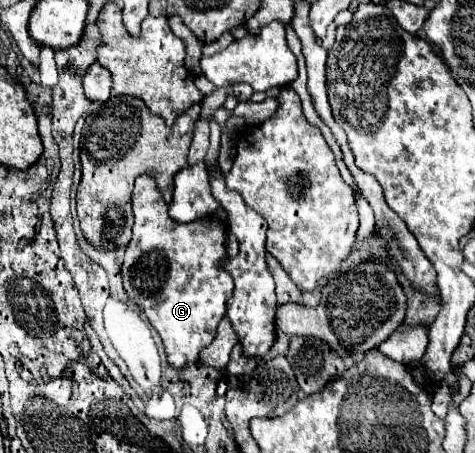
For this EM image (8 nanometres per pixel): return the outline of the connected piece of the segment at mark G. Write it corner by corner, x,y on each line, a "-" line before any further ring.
141,175
135,181
133,213
135,213
133,237
129,241
129,247
125,249
125,263
121,269
123,287
127,295
143,307
147,319
161,335
169,365
181,369
187,363
195,363
199,357
199,351
215,339
217,325
225,315
225,303
229,295
233,293
231,275
223,267
219,267
221,261
227,259
227,251
225,251
227,223
219,221
217,217
203,217
191,223
173,221
169,217
169,207
161,197
161,191
155,179
149,175

